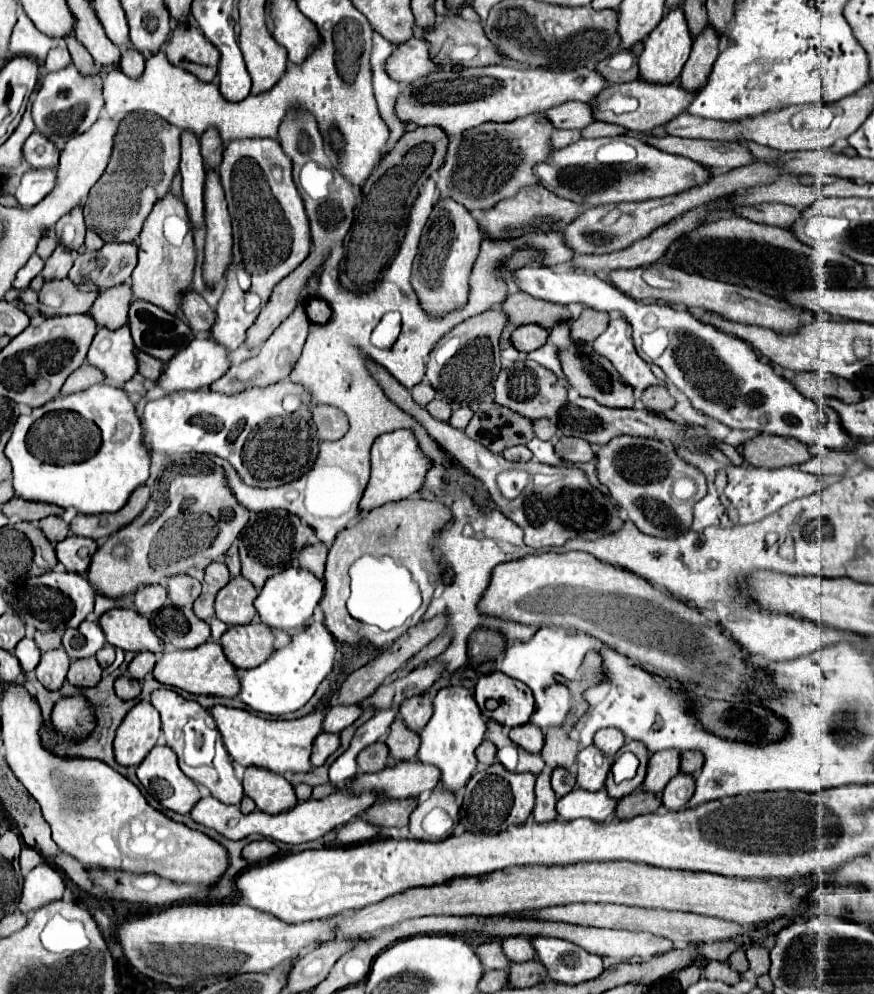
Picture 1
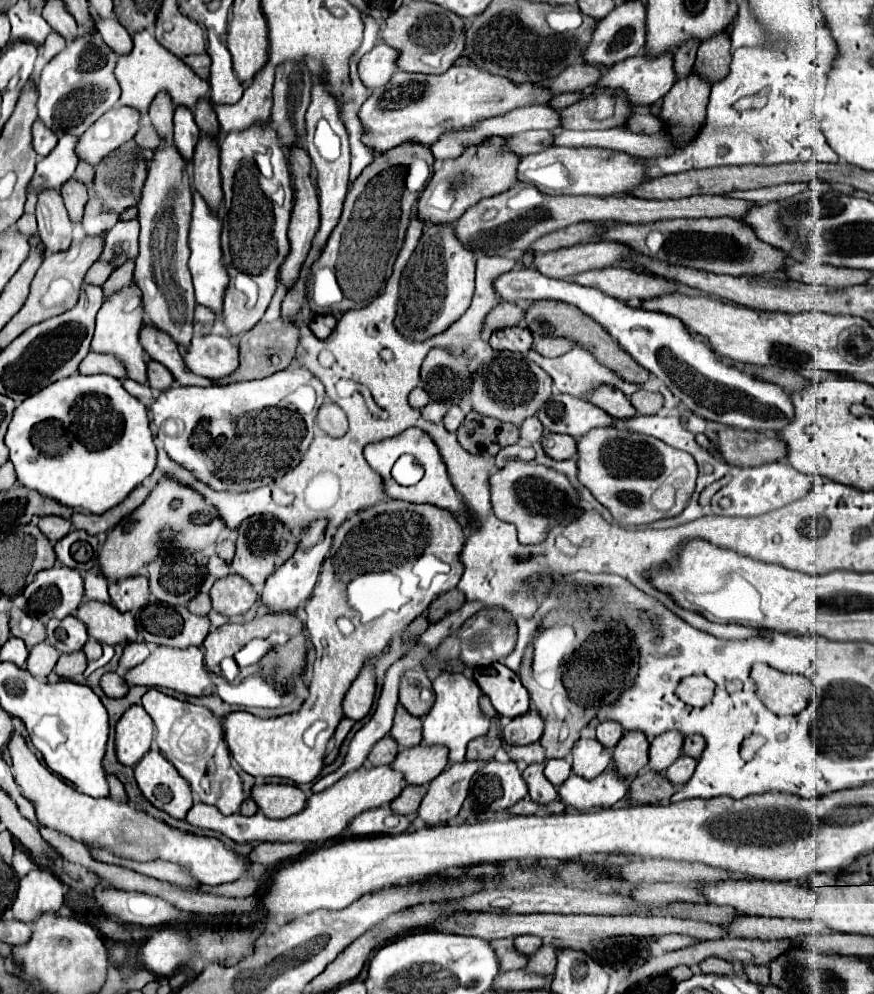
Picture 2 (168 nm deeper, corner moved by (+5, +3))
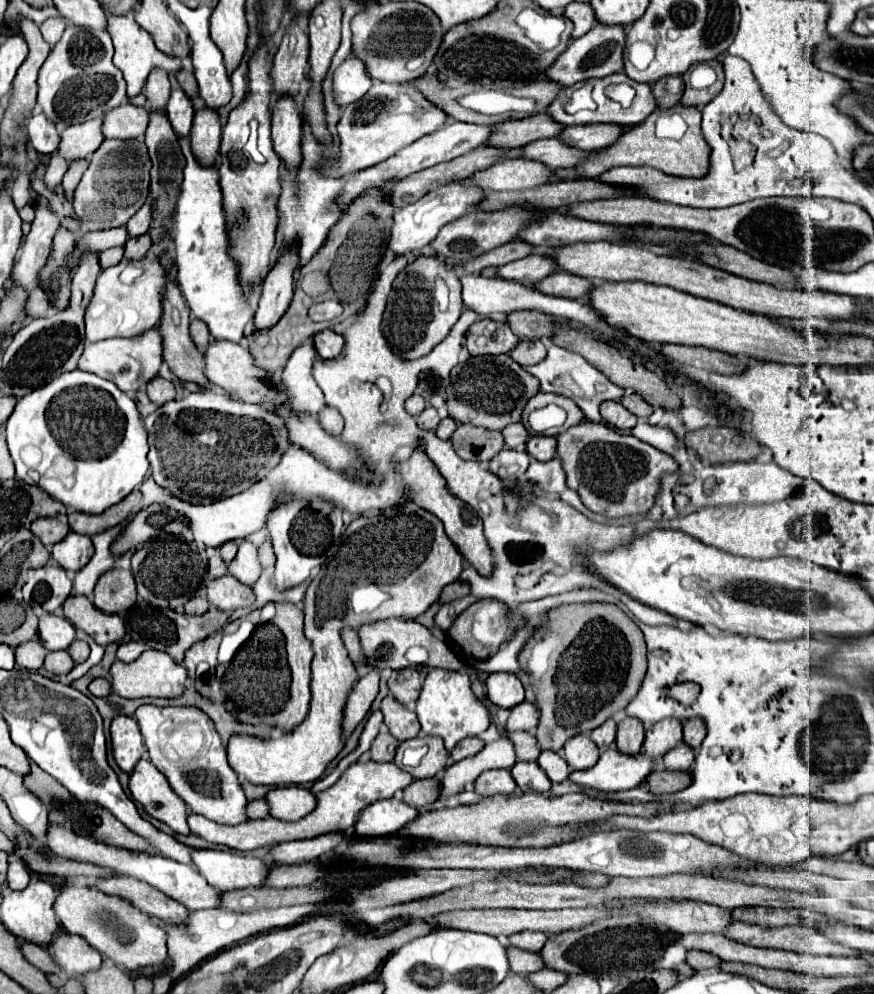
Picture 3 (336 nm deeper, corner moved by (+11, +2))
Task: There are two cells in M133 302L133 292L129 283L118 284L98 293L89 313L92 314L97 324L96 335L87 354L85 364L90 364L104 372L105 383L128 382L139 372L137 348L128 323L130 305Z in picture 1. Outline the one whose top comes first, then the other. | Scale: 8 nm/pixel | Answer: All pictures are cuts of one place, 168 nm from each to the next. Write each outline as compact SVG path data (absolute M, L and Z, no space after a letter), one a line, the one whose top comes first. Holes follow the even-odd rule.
M129 283L118 284L98 293L89 313L97 324L97 329L106 326L107 329L118 329L128 323L130 305L133 302L133 292Z
M129 324L118 329L97 329L85 364L104 372L105 383L128 382L139 372L137 348L134 345Z

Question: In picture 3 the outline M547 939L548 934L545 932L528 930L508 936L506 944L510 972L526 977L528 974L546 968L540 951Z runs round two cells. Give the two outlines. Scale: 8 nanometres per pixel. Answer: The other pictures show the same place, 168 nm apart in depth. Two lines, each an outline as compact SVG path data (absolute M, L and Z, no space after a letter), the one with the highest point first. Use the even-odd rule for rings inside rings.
M524 930L524 932L517 932L508 936L506 944L521 950L540 953L547 939L548 934L545 932Z
M507 945L507 959L510 964L510 972L525 977L528 974L546 968L541 953L521 950L511 945Z

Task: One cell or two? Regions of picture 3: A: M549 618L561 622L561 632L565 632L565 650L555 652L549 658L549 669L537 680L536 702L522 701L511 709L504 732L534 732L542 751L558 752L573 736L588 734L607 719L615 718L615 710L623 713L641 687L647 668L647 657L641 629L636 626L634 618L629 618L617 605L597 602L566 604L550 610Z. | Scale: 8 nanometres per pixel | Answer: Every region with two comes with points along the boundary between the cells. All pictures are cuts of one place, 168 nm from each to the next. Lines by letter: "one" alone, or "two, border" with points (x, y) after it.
A: two, border (535, 702), (539, 710), (539, 718), (534, 732)

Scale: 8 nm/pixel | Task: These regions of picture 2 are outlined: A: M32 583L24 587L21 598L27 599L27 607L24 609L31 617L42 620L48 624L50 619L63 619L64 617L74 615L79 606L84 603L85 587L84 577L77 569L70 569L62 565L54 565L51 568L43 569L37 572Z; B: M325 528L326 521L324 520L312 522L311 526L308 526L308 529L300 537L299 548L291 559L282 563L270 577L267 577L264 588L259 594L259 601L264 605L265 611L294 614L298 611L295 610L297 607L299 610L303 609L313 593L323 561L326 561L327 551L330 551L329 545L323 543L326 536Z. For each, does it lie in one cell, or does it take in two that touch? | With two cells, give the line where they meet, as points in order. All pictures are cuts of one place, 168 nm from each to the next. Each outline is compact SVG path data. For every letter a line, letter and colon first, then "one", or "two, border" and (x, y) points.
A: one
B: one

